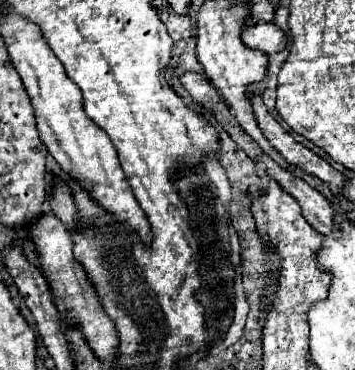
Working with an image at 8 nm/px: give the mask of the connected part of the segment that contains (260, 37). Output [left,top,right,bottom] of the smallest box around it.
[241,23,285,53]

